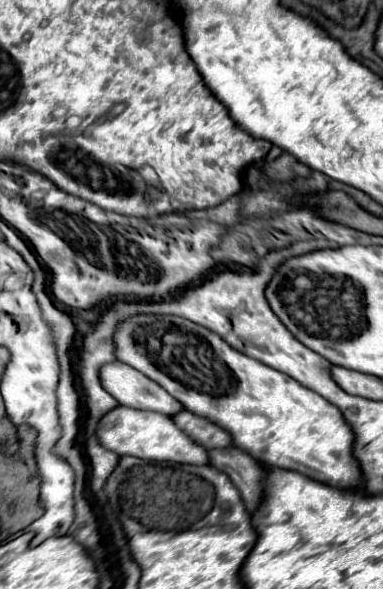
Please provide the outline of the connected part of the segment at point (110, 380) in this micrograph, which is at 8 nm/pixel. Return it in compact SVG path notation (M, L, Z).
M122 362L102 366L100 378L102 386L110 390L110 394L122 406L130 406L136 410L152 410L168 414L170 418L184 410L184 406L174 396L170 396L162 386L158 386L154 380L146 378L144 374Z

